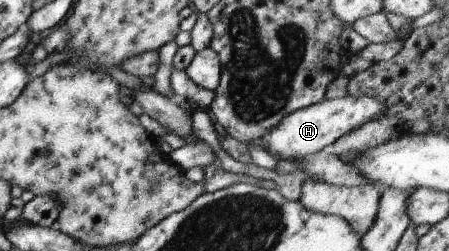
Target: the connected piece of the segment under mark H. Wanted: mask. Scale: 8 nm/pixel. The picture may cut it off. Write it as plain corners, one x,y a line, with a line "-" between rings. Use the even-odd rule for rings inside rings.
346,95
331,100
322,99
316,104
300,108
284,116
274,128
270,128
264,136
260,136
259,144
277,161
299,159
324,150
325,146
332,144
343,134
352,132
365,122
375,120
376,116
384,110
386,106
372,96
354,98
354,96

